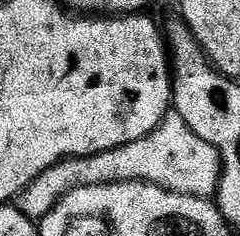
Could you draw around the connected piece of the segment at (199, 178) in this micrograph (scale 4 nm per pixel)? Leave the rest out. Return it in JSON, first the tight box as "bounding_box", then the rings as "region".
{"bounding_box":[17,112,219,220],"region":[[[168,112],[161,124],[149,132],[149,136],[141,136],[141,140],[133,140],[133,144],[125,144],[121,148],[113,148],[109,152],[94,154],[88,158],[67,158],[53,168],[41,172],[33,184],[23,189],[17,199],[19,211],[33,220],[42,220],[54,208],[59,199],[74,190],[76,186],[96,186],[106,182],[148,182],[178,194],[188,194],[198,198],[211,198],[219,188],[219,153],[213,144],[201,140],[185,120],[174,112]]]}

